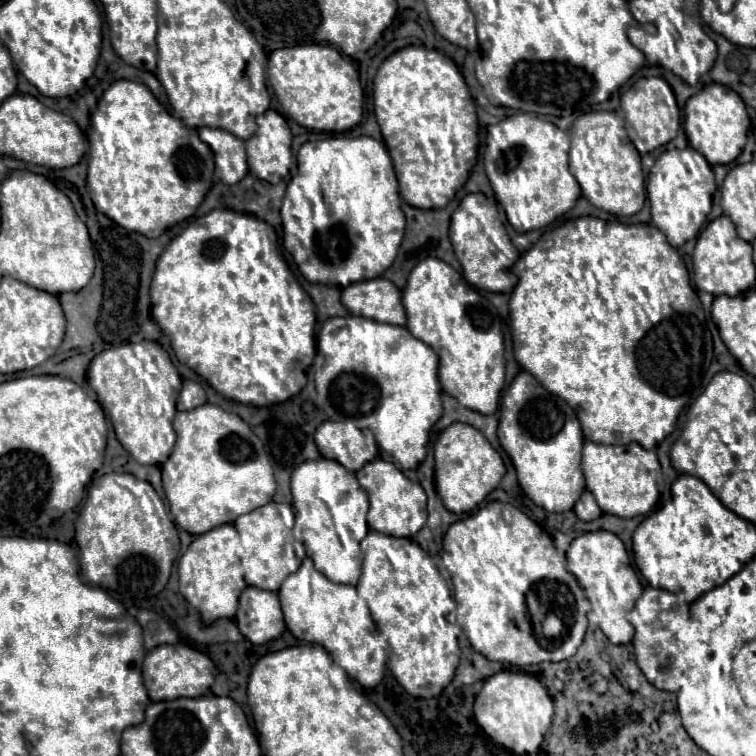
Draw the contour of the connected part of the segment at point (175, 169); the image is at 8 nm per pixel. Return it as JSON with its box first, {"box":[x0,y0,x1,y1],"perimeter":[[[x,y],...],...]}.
{"box":[86,79,214,237],"perimeter":[[[128,79],[112,83],[99,99],[86,134],[92,157],[92,161],[88,161],[90,197],[100,213],[128,231],[160,237],[168,227],[192,217],[212,185],[214,161],[212,151],[208,153],[208,145],[204,145],[180,119],[172,117],[142,83]]]}

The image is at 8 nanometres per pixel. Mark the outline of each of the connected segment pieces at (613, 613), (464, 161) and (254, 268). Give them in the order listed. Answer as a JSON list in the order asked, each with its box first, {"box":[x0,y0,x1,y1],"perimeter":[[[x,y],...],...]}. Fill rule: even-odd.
[{"box":[566,531,644,643],"perimeter":[[[592,531],[576,537],[566,551],[568,571],[576,575],[578,583],[586,591],[586,597],[592,605],[594,615],[598,617],[598,625],[604,631],[604,635],[616,643],[632,643],[634,639],[634,625],[630,621],[630,613],[636,607],[636,599],[642,597],[644,587],[636,577],[633,565],[630,565],[630,557],[624,549],[624,543],[610,531]],[[614,583],[614,589],[612,589]]]},{"box":[374,47,478,209],"perimeter":[[[404,47],[392,53],[374,77],[374,115],[380,125],[384,145],[394,161],[396,177],[400,183],[400,195],[404,201],[418,209],[442,209],[456,191],[466,183],[478,149],[478,119],[476,105],[468,93],[464,77],[452,59],[440,51],[428,51],[424,47]]]},{"box":[150,209,316,407],"perimeter":[[[214,209],[196,219],[160,255],[150,297],[152,319],[170,337],[178,361],[192,367],[224,399],[268,407],[294,397],[306,385],[306,367],[316,355],[314,303],[282,259],[276,232],[265,221],[232,209]]]}]

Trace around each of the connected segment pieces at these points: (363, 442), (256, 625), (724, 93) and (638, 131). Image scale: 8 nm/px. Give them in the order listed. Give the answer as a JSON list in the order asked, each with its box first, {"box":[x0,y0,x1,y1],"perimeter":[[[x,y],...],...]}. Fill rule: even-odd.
[{"box":[316,421,378,471],"perimeter":[[[324,421],[316,429],[316,445],[322,457],[338,461],[348,471],[362,469],[368,461],[378,457],[378,445],[374,435],[366,435],[352,421]],[[358,433],[358,435],[356,435]],[[358,437],[358,439],[356,439]]]},{"box":[236,587,286,645],"perimeter":[[[246,587],[240,595],[236,623],[242,635],[256,645],[278,639],[286,631],[278,595],[256,587]]]},{"box":[684,83,750,165],"perimeter":[[[712,83],[688,99],[684,113],[684,129],[690,147],[702,153],[710,165],[728,165],[742,153],[750,129],[750,119],[746,105],[736,91],[726,85]]]},{"box":[610,77,681,154],"perimeter":[[[642,77],[638,79],[620,99],[620,109],[610,111],[618,113],[624,119],[624,126],[629,129],[632,144],[640,154],[646,154],[660,145],[666,145],[676,137],[681,127],[680,110],[670,85],[661,77]]]}]

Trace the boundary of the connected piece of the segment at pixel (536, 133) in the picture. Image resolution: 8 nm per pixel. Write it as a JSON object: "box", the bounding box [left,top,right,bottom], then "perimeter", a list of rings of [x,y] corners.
{"box":[484,113,580,233],"perimeter":[[[526,113],[506,117],[488,127],[484,153],[486,177],[498,203],[506,211],[508,223],[518,233],[546,227],[576,205],[580,185],[568,169],[566,147],[568,139],[556,125]]]}

